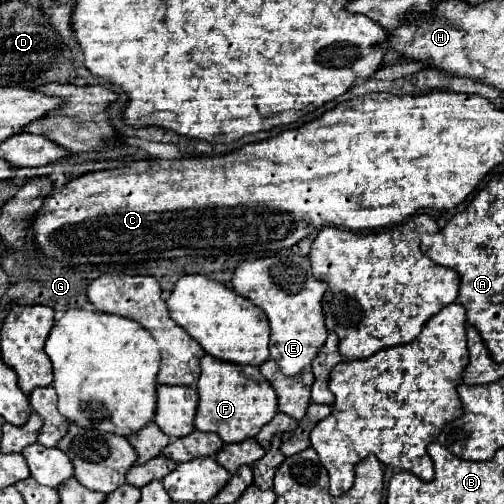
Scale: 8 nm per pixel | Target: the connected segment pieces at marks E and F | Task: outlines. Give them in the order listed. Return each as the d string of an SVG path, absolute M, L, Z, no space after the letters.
M300 254L298 258L274 256L258 258L254 262L244 260L238 264L232 276L232 288L266 312L272 328L270 358L280 366L280 370L286 376L296 376L304 372L328 338L320 304L328 284L312 276L310 260Z
M204 356L200 362L200 378L198 378L198 412L194 426L200 432L216 432L224 444L242 442L246 438L254 438L264 424L268 424L278 412L276 392L264 380L256 366L240 366L216 360L212 356Z

